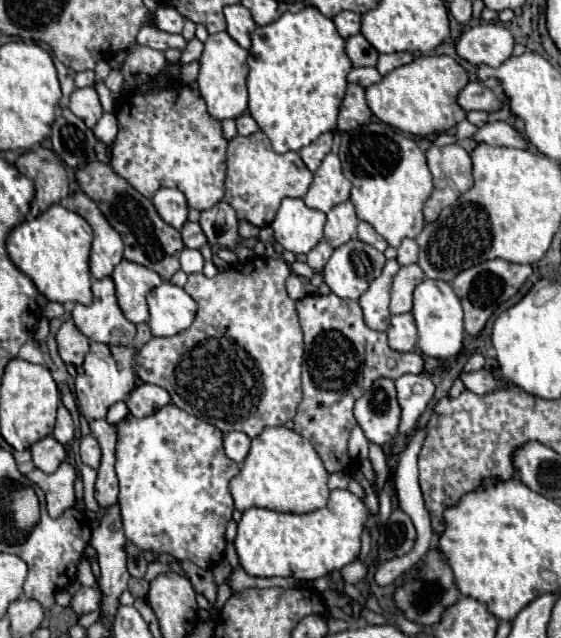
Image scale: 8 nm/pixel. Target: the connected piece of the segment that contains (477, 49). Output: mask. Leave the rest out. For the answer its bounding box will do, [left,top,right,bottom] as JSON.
[456,23,514,67]

